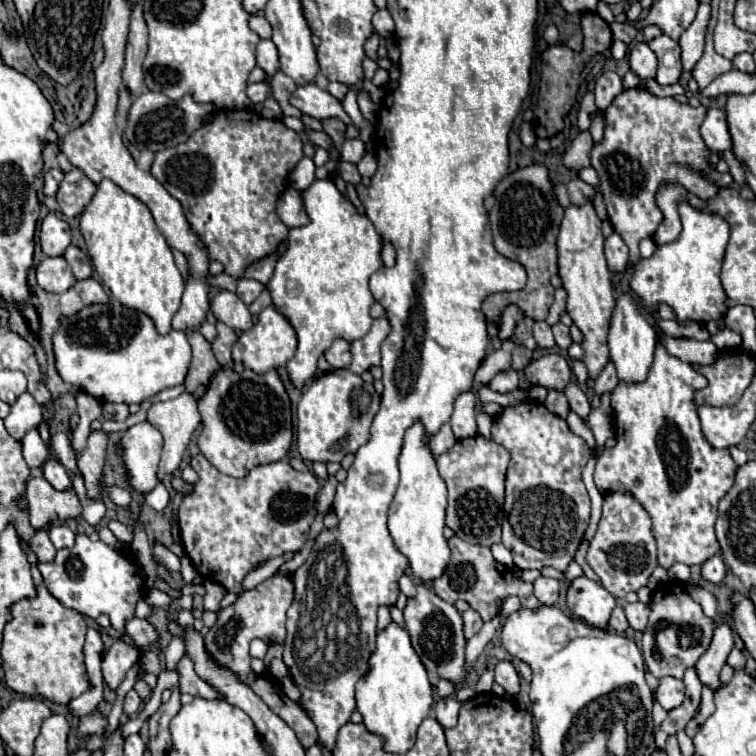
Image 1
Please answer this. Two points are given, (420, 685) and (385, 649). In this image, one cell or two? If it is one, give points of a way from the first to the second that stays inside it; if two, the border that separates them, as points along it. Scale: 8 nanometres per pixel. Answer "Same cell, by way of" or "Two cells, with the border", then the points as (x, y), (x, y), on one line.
Same cell, by way of (404, 665)

